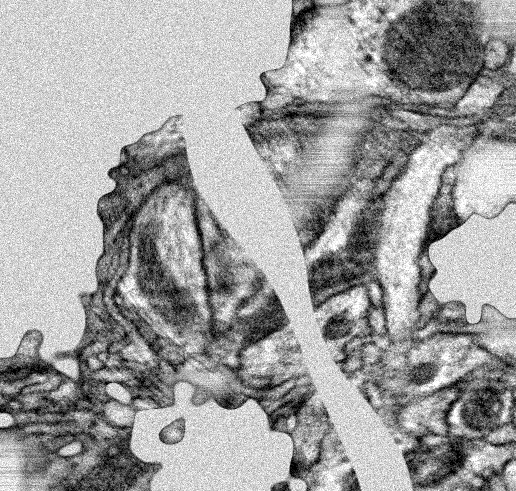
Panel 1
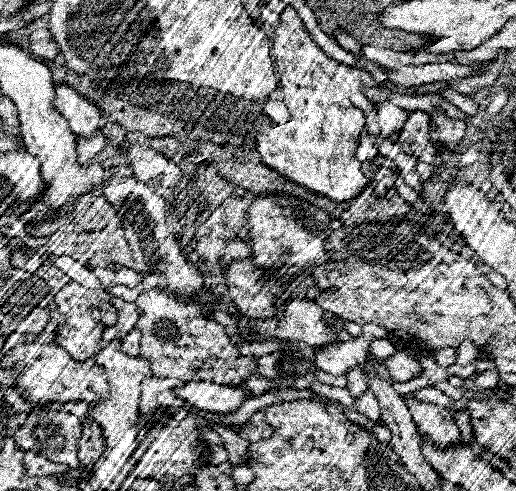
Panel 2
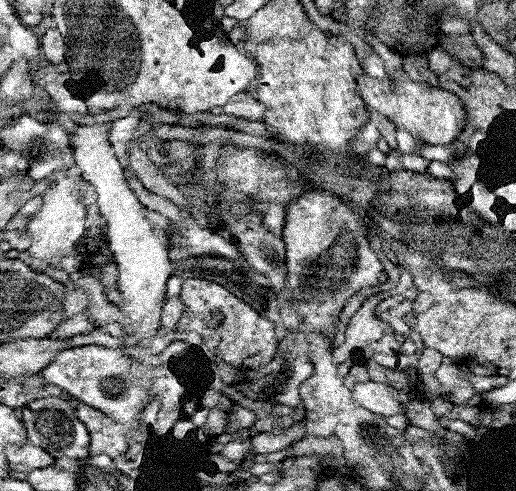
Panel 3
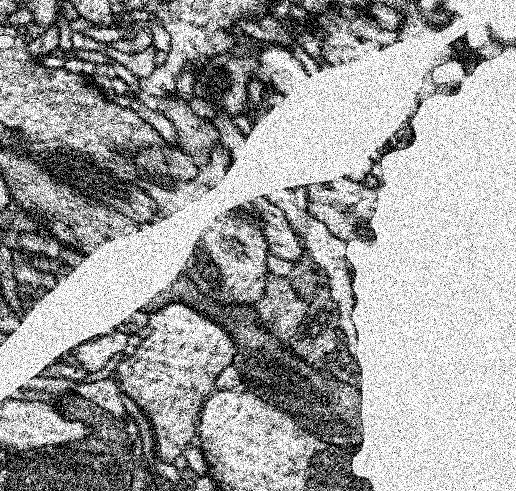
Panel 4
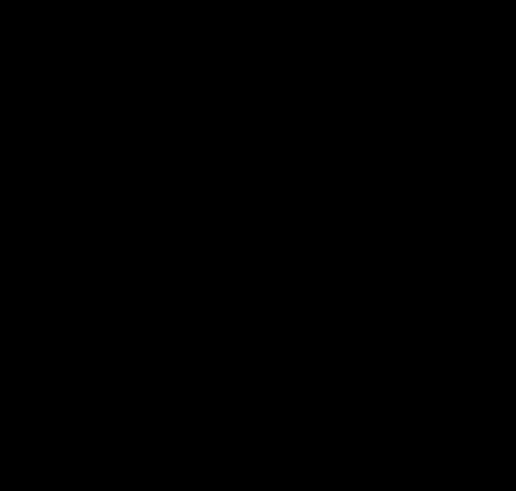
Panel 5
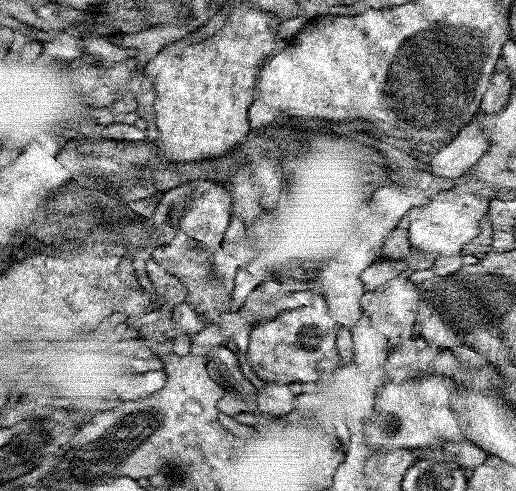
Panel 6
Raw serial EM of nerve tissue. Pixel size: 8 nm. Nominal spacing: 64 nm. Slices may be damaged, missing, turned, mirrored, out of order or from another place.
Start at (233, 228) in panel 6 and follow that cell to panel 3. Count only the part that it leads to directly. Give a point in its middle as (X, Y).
(273, 220)

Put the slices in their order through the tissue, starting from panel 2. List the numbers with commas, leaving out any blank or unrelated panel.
2, 4, 6, 1, 3

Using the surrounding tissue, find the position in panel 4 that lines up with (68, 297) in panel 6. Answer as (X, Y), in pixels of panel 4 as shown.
(54, 106)

